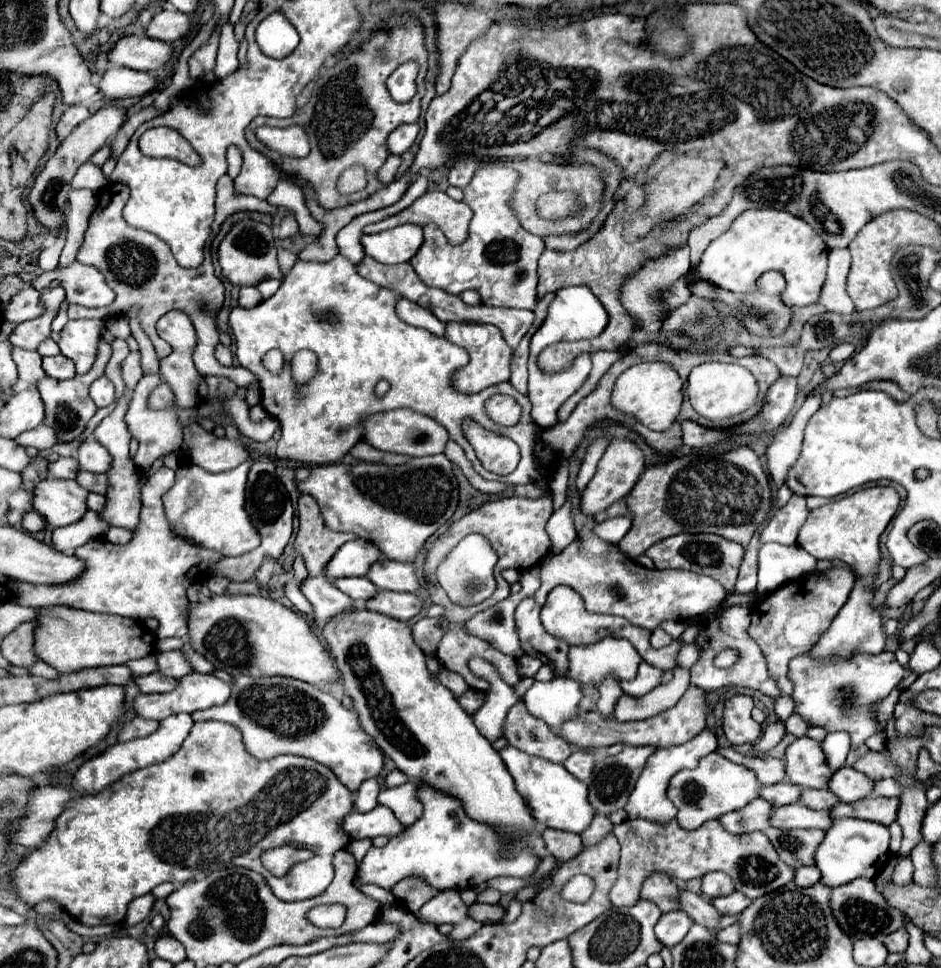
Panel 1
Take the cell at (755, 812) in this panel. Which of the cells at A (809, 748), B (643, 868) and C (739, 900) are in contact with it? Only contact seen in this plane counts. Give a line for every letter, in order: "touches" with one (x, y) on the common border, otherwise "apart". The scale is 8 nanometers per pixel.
A: apart
B: touches (738, 833)
C: apart

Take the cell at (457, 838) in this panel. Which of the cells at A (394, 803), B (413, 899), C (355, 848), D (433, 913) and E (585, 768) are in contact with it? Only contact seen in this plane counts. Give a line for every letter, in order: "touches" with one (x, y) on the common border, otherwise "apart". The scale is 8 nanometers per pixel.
A: touches (422, 807)
B: touches (420, 879)
C: touches (365, 855)
D: touches (449, 889)
E: apart

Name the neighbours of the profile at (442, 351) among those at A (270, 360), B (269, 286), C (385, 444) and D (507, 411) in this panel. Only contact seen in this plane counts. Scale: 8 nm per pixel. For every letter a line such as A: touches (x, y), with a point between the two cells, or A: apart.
A: touches (283, 358)
B: touches (274, 292)
C: touches (411, 410)
D: touches (509, 396)

